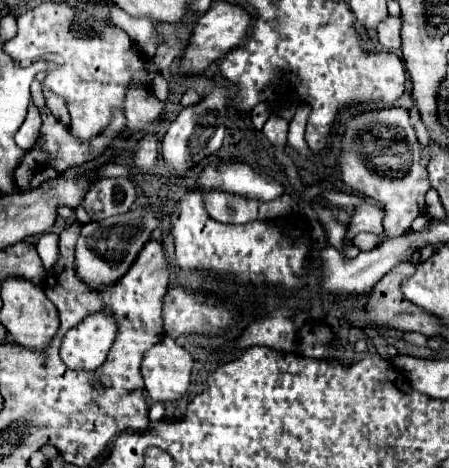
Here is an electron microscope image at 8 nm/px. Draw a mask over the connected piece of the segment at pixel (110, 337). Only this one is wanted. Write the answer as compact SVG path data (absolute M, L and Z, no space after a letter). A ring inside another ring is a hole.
M108 310L96 312L66 332L60 358L74 370L94 370L106 360L116 334L118 324L114 314Z

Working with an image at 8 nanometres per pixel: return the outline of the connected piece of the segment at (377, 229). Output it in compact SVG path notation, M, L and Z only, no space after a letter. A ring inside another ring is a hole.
M366 202L362 206L358 206L354 210L353 215L347 224L347 232L344 242L352 242L353 237L359 232L374 232L380 234L382 232L382 220L384 220L384 212L378 204L374 202Z

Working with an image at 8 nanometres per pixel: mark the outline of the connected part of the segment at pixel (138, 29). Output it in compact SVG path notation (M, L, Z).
M108 6L108 14L110 14L110 20L118 28L128 32L128 36L132 38L136 48L146 58L154 56L154 40L150 40L150 24L154 24L154 22L150 18L132 18L124 10L120 10L118 6Z

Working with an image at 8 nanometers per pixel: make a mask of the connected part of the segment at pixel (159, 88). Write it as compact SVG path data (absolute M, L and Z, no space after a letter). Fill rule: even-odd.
M160 72L154 76L152 90L154 90L154 94L162 94L162 96L158 96L160 100L168 100L168 94L170 94L170 90L168 90L168 82L166 82L166 78L164 78Z

